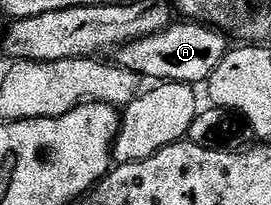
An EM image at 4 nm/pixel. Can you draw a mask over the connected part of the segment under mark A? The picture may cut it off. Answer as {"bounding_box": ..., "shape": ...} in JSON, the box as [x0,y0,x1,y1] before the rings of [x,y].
{"bounding_box":[116,22,228,85],"shape":[[[174,22],[170,27],[160,30],[160,34],[128,42],[117,49],[116,63],[132,70],[139,78],[146,79],[147,76],[150,82],[205,85],[228,51],[228,43],[221,34],[223,35],[217,27],[208,24]]]}

